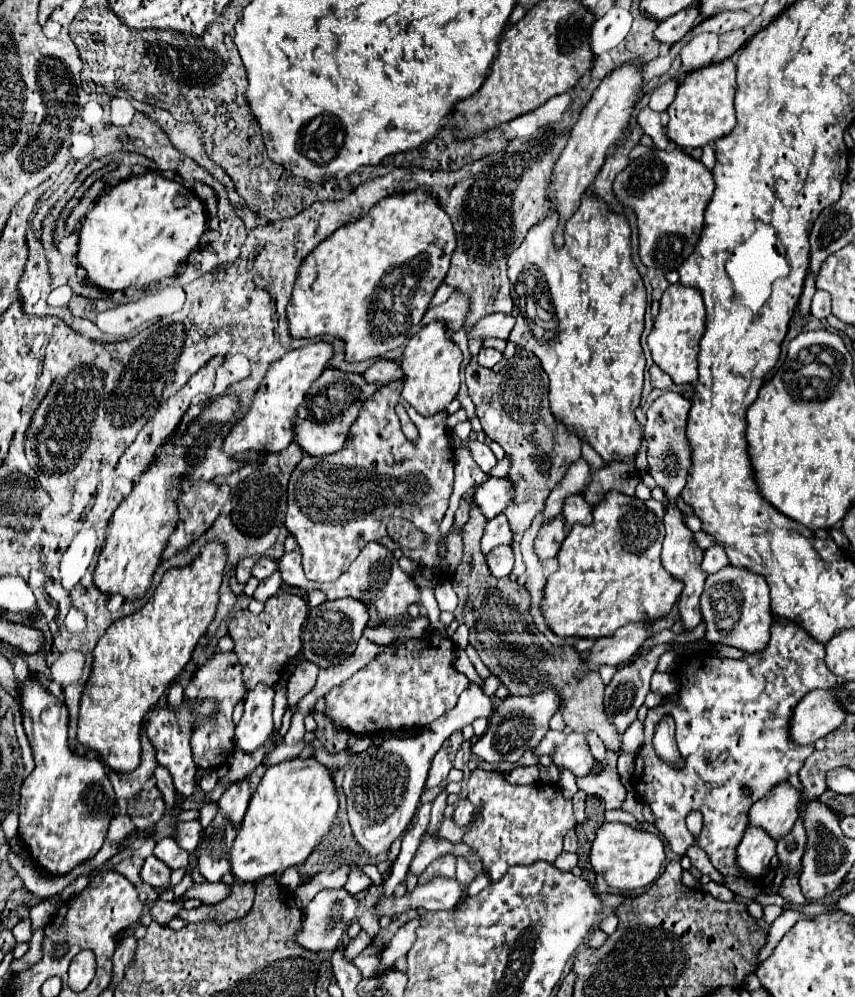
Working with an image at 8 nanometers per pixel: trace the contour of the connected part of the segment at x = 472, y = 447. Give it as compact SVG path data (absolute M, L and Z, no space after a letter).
M469 440L465 446L467 446L469 454L473 456L473 460L477 462L477 466L479 466L483 472L489 472L489 470L497 464L497 458L493 456L493 452L491 452L491 448L489 448L487 444L477 442L477 440Z

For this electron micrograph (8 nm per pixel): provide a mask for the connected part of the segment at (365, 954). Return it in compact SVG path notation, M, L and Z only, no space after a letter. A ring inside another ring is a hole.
M375 946L365 948L365 950L353 960L353 964L361 970L361 974L363 974L365 978L369 978L369 976L375 972L375 968L379 966L379 950L377 950Z

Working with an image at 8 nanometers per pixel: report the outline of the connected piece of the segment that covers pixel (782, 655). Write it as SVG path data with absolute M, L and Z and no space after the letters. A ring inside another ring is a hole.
M775 618L773 626L771 626L771 640L769 640L769 646L767 646L767 650L763 650L761 654L745 654L745 656L739 658L739 660L701 656L701 658L697 658L697 660L685 664L683 668L679 668L677 676L687 678L687 680L681 684L679 704L677 704L677 706L667 704L667 706L657 706L657 708L649 710L649 714L647 714L647 718L645 718L645 722L643 722L643 724L645 724L645 742L643 742L643 746L639 748L637 756L635 756L635 770L633 770L633 778L631 778L631 782L633 782L633 786L635 786L635 792L641 796L643 802L649 802L649 806L651 806L651 810L653 810L653 816L655 816L655 828L665 836L669 848L671 848L675 854L681 854L681 856L683 856L685 850L687 850L693 842L697 842L697 844L707 852L707 856L709 856L709 860L711 860L711 864L715 866L717 872L721 872L723 876L741 878L741 876L739 876L739 868L735 868L735 848L739 846L739 842L741 842L741 838L743 838L743 832L745 832L745 826L747 826L747 812L749 812L751 804L755 804L761 796L765 796L777 782L787 780L789 776L797 774L799 768L803 766L803 762L807 760L807 756L813 752L813 746L795 746L795 744L791 742L791 738L789 738L789 720L791 720L791 714L793 714L795 704L797 704L807 692L811 692L811 690L815 690L815 688L831 688L833 684L837 684L837 678L835 678L833 672L825 666L823 658L825 658L825 646L823 646L823 644L815 642L815 640L813 640L805 630L801 630L797 624ZM665 714L671 714L671 716L675 718L675 724L677 724L675 738L677 738L677 746L679 746L681 758L685 760L685 764L683 764L681 768L675 768L673 764L663 762L663 760L655 754L655 750L653 750L653 746L651 746L651 738L653 738L655 726L657 726L657 722L659 722ZM695 810L703 814L703 830L701 830L699 838L693 838L691 832L687 830L687 824L685 824L687 814L689 814L689 812L695 812Z

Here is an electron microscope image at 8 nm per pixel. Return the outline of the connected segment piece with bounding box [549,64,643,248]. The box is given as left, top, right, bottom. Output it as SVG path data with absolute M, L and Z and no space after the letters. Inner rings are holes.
M625 64L617 70L613 70L599 84L599 88L593 92L591 102L581 110L581 116L571 130L569 142L567 142L565 150L561 152L559 160L555 162L555 168L551 174L551 186L549 186L549 202L553 202L551 210L555 210L559 214L559 226L553 232L555 248L563 246L565 222L569 220L571 214L577 212L577 208L581 204L581 196L589 190L595 176L599 174L599 170L605 162L607 148L623 138L623 132L629 124L629 118L631 118L631 112L635 106L635 98L639 98L643 94L643 92L639 92L641 90L641 70L643 70L643 66Z

